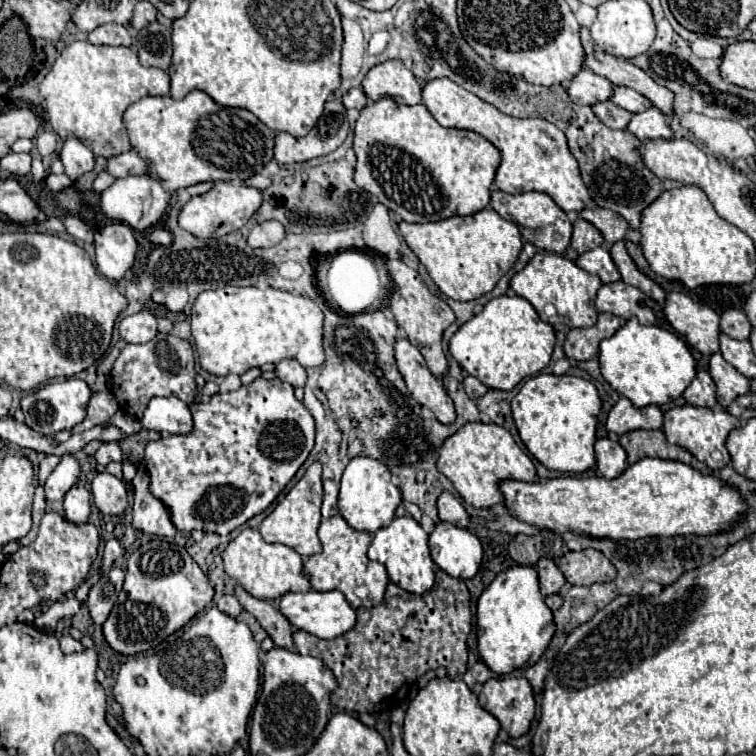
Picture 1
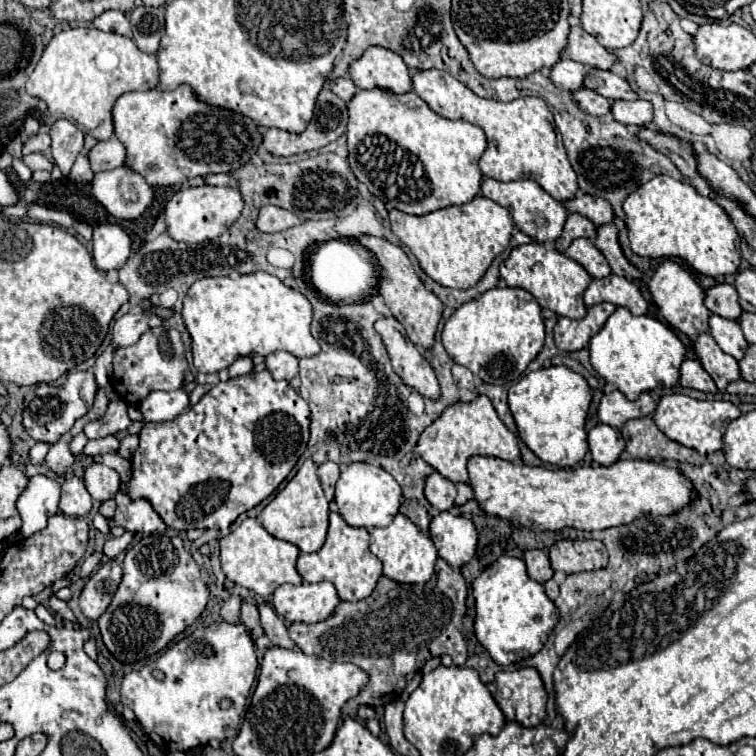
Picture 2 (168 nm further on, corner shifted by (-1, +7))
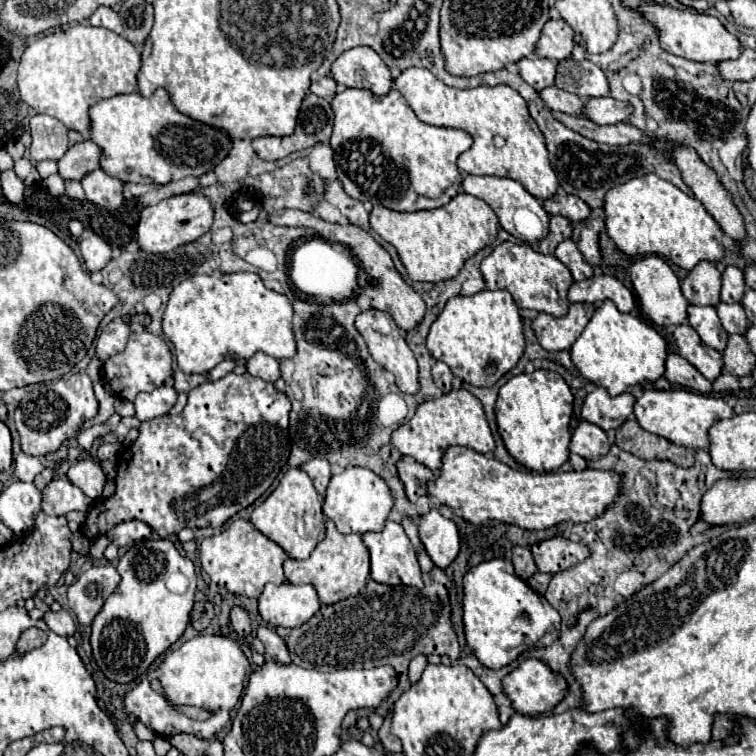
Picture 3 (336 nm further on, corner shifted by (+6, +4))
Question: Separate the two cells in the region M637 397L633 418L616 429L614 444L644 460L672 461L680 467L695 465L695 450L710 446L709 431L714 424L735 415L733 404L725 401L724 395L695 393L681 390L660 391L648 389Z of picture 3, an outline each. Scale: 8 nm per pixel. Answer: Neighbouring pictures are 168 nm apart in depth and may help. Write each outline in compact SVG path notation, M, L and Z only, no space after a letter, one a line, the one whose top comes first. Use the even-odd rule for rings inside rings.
M648 389L637 397L634 404L633 419L648 433L664 437L670 443L686 449L706 449L710 446L709 431L714 424L723 419L731 419L735 415L733 404L725 401L724 395L695 393L681 390L660 391Z
M633 418L626 420L616 429L614 444L634 457L648 461L672 461L684 468L692 467L696 461L695 450L679 447L664 437L648 433Z

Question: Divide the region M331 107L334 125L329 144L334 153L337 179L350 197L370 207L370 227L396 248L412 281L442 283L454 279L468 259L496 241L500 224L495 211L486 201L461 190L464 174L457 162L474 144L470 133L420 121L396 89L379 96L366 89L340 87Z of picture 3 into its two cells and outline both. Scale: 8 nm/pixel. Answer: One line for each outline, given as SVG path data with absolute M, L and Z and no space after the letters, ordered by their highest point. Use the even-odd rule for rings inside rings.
M340 87L331 107L334 125L329 144L334 153L337 179L350 197L370 208L381 206L412 213L444 207L460 193L464 174L457 162L458 157L474 144L470 133L463 129L437 127L420 121L404 95L396 89L391 89L388 95L379 96L366 89Z
M462 192L437 209L405 213L375 206L370 208L370 227L400 255L412 281L442 283L461 273L464 263L496 241L500 224L495 211L482 199Z

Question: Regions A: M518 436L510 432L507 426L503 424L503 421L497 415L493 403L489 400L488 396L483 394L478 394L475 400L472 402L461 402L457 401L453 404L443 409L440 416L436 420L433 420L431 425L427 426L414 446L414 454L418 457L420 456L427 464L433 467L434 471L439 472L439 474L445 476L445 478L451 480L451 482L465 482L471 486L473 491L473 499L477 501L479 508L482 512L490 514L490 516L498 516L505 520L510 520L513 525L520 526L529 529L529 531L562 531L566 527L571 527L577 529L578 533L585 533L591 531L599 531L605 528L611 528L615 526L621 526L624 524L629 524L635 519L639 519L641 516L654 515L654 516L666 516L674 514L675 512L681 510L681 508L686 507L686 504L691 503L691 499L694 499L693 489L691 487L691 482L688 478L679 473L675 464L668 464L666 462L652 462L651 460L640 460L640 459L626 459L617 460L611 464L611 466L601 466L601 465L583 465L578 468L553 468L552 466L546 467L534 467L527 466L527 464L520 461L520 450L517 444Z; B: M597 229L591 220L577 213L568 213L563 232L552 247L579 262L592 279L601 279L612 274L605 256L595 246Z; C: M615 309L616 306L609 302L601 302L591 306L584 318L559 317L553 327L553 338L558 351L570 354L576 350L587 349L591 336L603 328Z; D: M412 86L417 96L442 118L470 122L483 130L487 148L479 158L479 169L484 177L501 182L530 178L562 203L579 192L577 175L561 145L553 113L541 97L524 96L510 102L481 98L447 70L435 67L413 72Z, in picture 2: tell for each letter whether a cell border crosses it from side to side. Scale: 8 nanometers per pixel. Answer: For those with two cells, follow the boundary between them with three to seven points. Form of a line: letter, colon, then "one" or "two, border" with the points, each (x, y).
A: two, border (518, 460), (501, 459), (493, 455), (474, 454), (466, 461), (468, 483)
B: two, border (593, 241), (588, 237), (577, 237), (564, 250), (565, 252)
C: one
D: one

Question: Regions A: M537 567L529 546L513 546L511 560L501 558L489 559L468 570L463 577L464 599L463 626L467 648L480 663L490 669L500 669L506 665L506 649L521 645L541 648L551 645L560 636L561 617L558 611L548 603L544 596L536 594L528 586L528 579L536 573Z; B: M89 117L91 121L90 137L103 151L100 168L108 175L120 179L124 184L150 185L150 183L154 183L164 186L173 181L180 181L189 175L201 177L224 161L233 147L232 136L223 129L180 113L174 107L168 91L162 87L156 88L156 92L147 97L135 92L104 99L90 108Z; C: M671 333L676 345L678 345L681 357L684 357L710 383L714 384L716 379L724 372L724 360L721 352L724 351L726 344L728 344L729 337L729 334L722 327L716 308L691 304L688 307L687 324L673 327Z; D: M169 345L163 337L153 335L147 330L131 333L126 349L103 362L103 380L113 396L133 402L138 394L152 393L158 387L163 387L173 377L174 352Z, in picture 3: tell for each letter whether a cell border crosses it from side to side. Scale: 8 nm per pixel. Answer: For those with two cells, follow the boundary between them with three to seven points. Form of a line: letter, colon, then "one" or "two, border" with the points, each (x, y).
A: two, border (511, 561), (514, 573), (526, 582)
B: one
C: two, border (687, 324), (705, 344), (720, 352)
D: one

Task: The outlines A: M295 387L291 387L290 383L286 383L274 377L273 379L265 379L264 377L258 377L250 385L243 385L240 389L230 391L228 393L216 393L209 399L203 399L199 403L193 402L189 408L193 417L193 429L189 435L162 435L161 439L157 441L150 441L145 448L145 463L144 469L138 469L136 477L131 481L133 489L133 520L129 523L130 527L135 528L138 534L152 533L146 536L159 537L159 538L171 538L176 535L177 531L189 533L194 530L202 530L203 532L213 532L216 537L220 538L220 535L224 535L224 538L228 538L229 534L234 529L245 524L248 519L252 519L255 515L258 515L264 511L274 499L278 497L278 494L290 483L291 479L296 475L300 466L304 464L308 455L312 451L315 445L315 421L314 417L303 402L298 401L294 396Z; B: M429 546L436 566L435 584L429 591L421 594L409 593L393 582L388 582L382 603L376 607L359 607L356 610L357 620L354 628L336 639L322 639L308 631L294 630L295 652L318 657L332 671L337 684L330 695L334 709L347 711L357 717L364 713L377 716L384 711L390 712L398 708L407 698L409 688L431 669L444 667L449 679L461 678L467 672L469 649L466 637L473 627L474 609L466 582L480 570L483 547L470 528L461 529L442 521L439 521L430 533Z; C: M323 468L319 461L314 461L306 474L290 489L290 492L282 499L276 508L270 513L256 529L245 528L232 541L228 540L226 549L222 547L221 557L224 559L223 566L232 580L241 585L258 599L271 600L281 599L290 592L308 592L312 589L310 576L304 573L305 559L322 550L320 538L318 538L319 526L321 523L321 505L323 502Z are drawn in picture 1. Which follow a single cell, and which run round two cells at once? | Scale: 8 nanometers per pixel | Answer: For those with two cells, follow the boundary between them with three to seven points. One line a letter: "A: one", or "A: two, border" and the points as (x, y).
A: two, border (145, 467), (149, 477), (149, 490), (165, 505), (169, 511), (171, 522), (178, 530)
B: two, border (436, 569), (443, 570), (447, 574), (465, 582)
C: two, border (257, 528), (259, 534), (267, 542), (278, 542), (290, 546), (304, 559)

